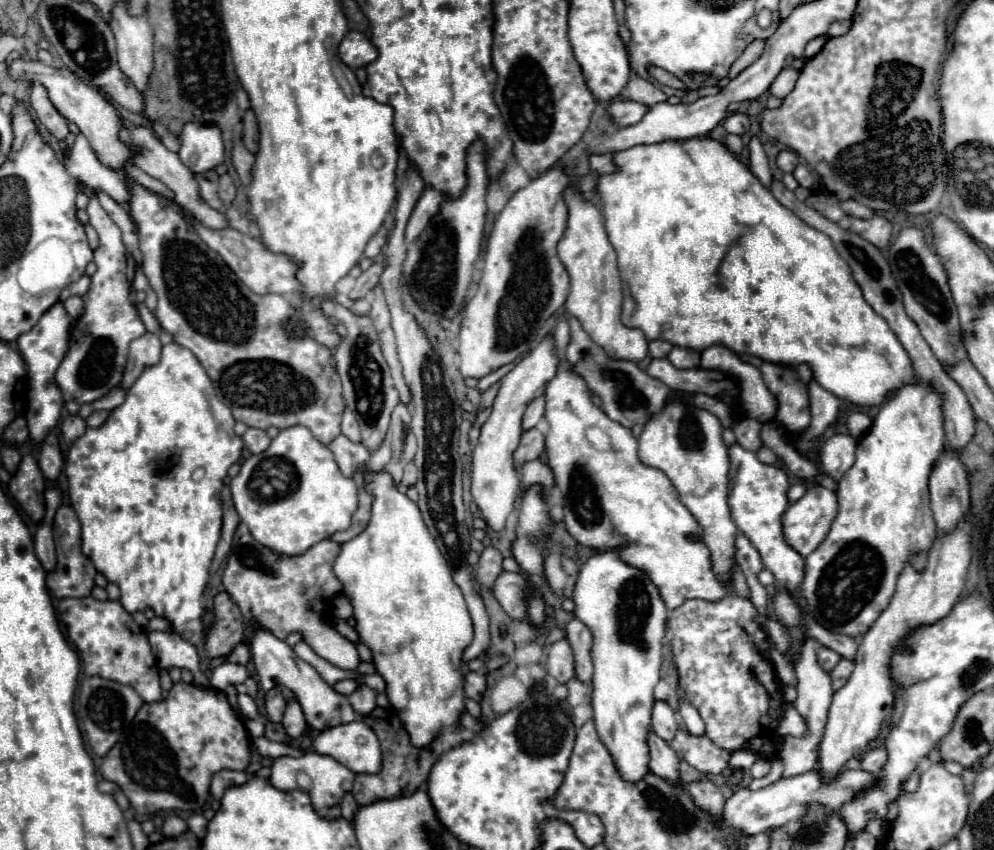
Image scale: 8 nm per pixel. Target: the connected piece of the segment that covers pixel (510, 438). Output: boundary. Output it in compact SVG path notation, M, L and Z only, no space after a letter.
M541 339L531 349L531 353L525 359L521 359L521 363L517 363L515 369L511 369L501 379L501 387L491 405L491 415L481 425L479 443L473 449L473 459L471 459L471 493L487 525L493 531L501 531L505 527L507 515L513 511L513 503L519 495L519 479L513 463L513 451L517 449L517 443L521 439L523 413L533 399L545 393L545 385L555 377L559 361L561 359L557 355L553 341Z

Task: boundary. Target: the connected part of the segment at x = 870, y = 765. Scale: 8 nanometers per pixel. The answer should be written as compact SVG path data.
M877 747L877 749L871 749L871 751L867 751L867 753L863 755L863 759L861 759L861 767L863 767L865 771L877 773L877 771L885 765L885 759L887 759L887 755L885 755L885 747Z

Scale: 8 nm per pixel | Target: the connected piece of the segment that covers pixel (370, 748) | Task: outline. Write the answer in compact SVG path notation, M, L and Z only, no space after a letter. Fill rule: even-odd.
M361 721L321 731L313 739L313 747L319 755L333 757L353 773L381 771L379 739L375 731Z

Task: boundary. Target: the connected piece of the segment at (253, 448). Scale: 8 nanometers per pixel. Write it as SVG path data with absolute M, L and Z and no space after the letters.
M249 427L247 433L243 435L243 443L245 443L245 447L247 447L251 453L263 453L263 451L269 447L271 439L267 437L265 431L255 429L255 427Z

